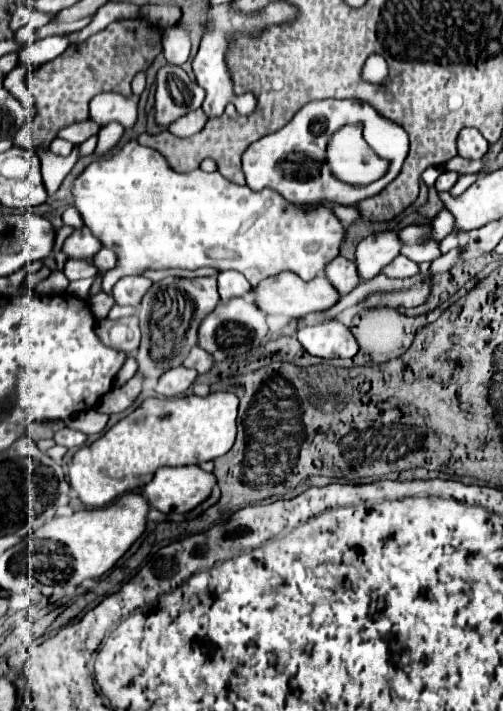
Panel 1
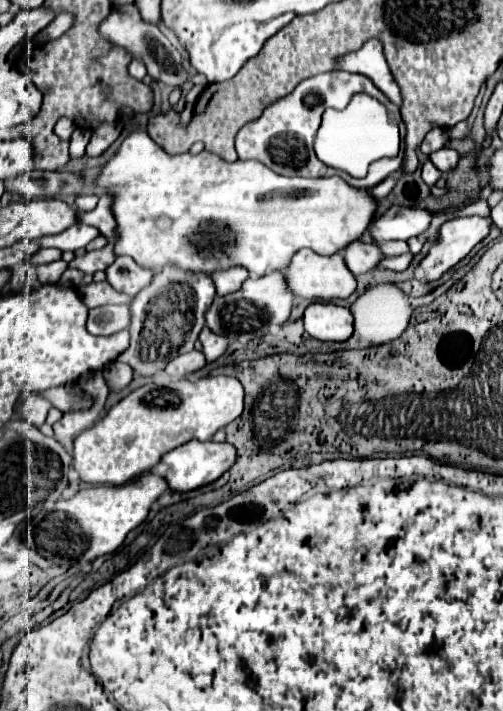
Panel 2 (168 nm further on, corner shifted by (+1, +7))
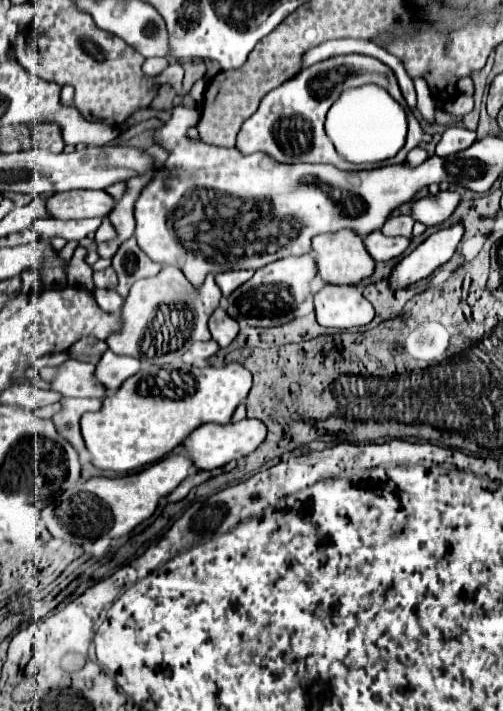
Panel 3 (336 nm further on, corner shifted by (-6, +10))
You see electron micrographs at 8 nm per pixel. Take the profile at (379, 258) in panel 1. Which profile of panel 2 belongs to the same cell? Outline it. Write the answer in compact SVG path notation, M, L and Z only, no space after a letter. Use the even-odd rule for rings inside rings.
M391 206L383 216L375 218L369 226L373 242L379 246L387 240L409 240L429 228L431 212Z

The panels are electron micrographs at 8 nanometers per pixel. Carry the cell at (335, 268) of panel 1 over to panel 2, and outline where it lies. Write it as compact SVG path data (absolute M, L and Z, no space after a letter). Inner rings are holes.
M355 240L345 250L341 250L341 256L345 260L345 266L353 272L353 276L359 276L363 272L377 268L381 260L381 250L373 242L363 244Z

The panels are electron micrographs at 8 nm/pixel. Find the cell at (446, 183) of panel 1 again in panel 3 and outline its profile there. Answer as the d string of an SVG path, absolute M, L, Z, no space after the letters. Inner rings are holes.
M448 127L436 145L436 155L440 157L454 155L472 145L474 141L476 141L476 131L470 131L466 127Z

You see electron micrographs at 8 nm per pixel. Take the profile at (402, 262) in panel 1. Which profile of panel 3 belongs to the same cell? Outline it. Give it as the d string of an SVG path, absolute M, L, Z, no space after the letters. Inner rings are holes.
M396 215L396 217L388 217L388 221L382 225L382 233L388 235L388 237L394 237L394 235L406 235L406 237L412 237L412 215Z

